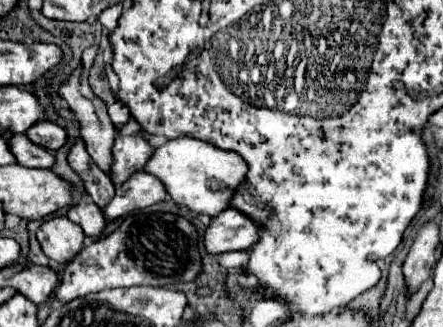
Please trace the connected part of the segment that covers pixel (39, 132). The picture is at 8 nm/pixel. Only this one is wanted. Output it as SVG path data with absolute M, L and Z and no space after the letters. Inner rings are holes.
M52 121L34 123L26 131L26 137L32 143L36 143L36 145L48 149L48 151L56 151L56 149L60 149L66 143L66 131L62 127L58 127L56 123L52 123Z

